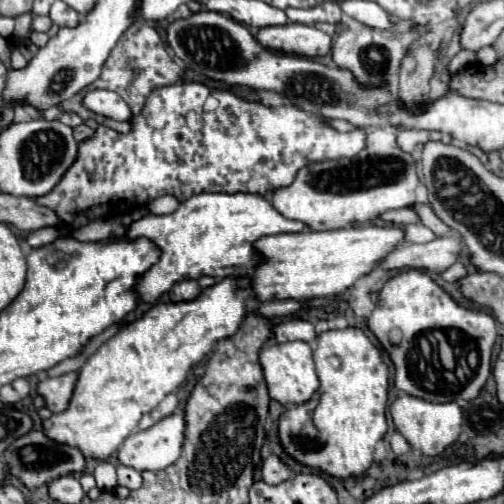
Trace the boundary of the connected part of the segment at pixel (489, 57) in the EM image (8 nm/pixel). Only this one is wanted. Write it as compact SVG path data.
M483 47L477 51L477 61L483 65L493 65L497 61L497 51L493 47Z

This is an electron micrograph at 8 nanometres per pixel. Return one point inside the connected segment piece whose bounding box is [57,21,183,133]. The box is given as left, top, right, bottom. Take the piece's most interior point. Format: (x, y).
(139, 63)

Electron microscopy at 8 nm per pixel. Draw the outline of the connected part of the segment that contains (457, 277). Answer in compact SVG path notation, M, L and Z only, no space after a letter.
M455 263L455 265L453 265L453 267L449 267L441 277L443 277L445 281L455 283L455 281L461 281L463 277L467 277L467 269L465 269L465 265L463 265L463 263Z

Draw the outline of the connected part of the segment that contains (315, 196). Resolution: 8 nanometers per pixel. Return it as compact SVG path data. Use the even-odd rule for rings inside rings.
M369 129L367 145L353 159L337 159L303 167L289 187L273 191L273 205L283 217L303 221L311 231L329 231L353 223L369 223L389 209L415 205L415 189L421 183L417 161L397 145L397 133Z

